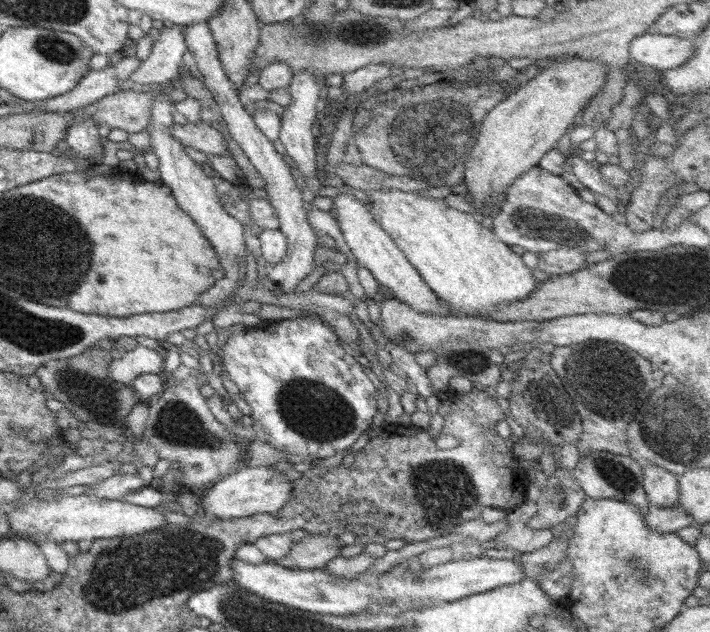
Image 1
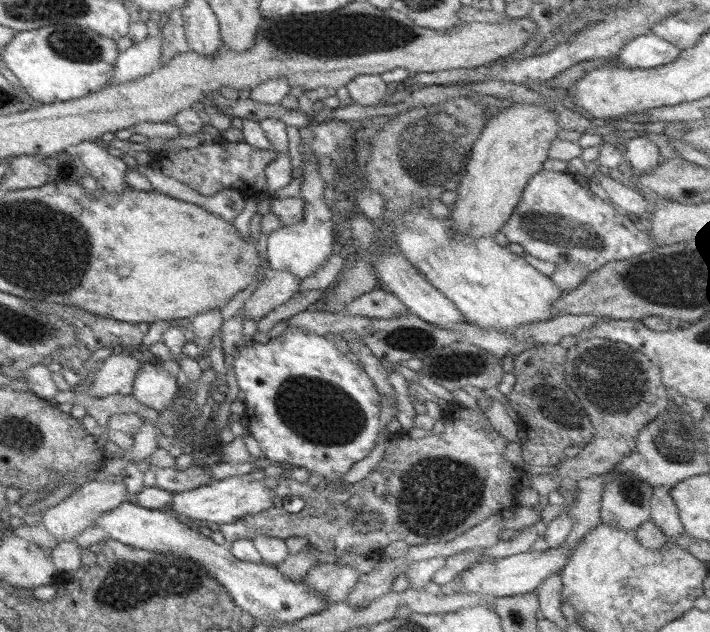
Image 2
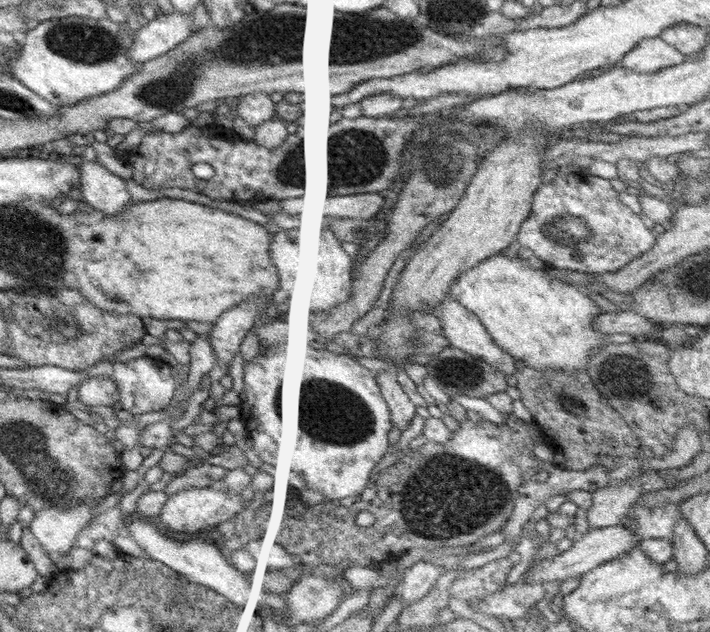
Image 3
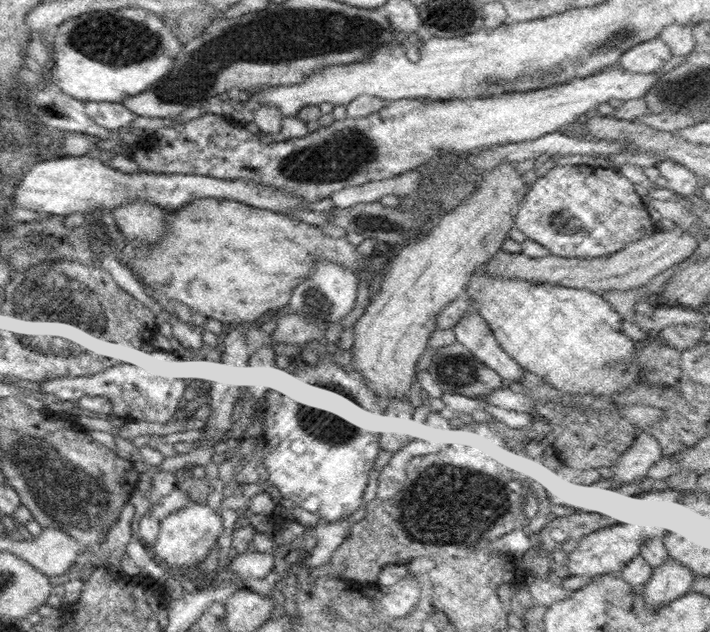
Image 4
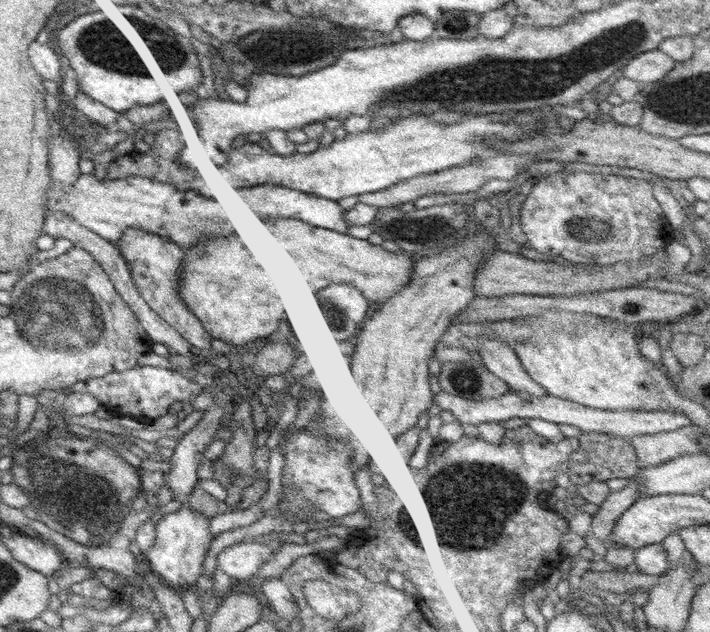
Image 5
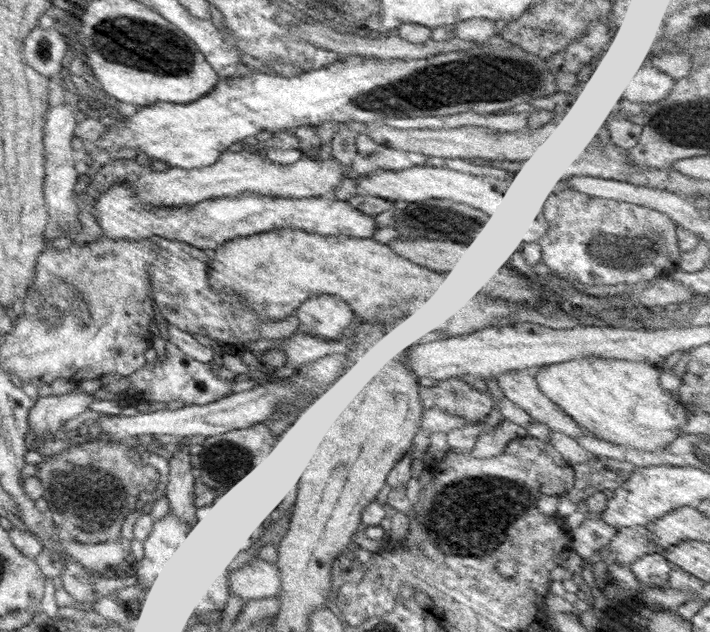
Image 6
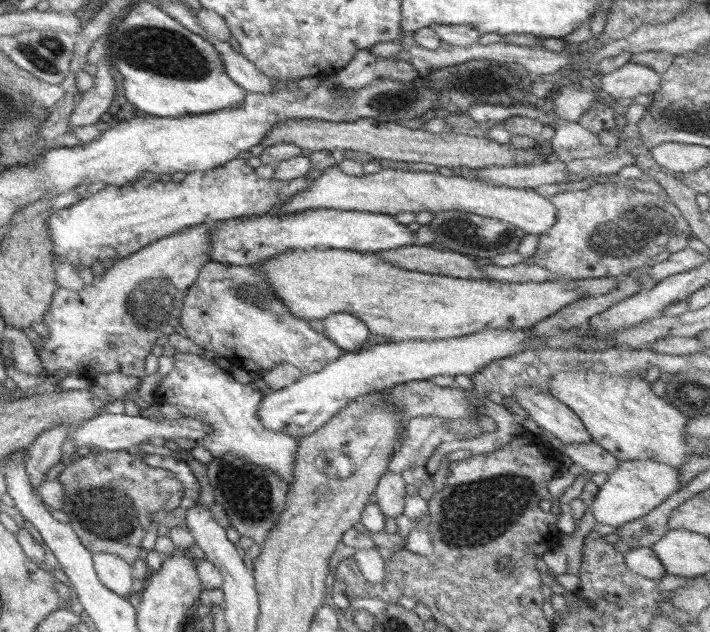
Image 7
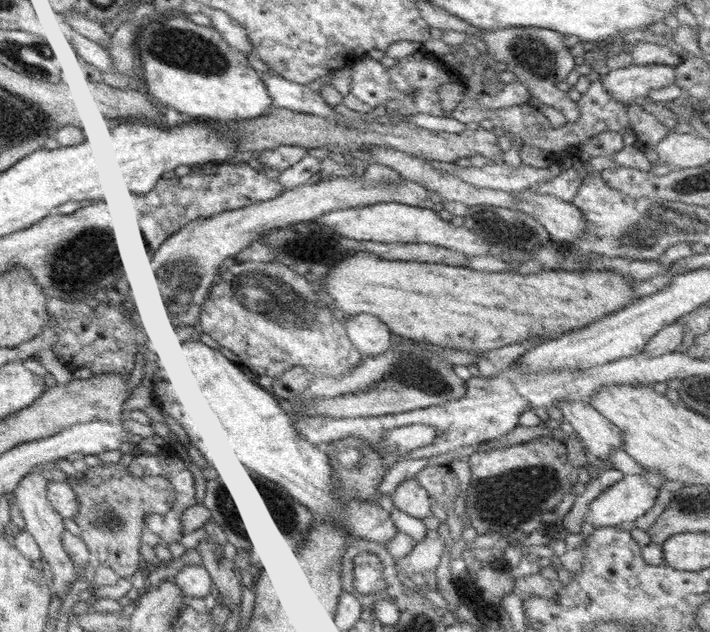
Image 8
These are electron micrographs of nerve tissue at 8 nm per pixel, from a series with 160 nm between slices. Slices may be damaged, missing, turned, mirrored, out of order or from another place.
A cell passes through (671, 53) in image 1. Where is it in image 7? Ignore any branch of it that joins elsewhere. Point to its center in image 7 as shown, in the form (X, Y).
(631, 80)

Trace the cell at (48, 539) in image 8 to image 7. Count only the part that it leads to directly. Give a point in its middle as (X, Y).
(44, 452)

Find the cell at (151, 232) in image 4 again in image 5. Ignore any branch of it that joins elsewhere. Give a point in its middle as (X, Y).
(155, 264)

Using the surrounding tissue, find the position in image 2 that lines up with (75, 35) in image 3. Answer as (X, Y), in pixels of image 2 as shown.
(86, 37)

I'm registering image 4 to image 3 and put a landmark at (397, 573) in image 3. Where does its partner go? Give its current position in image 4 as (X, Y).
(390, 576)

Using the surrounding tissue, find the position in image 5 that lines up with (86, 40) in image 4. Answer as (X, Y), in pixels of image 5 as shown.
(80, 45)

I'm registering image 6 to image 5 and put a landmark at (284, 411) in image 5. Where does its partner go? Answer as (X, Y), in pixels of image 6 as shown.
(286, 396)

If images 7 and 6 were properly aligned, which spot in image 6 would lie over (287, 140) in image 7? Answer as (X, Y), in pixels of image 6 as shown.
(282, 136)

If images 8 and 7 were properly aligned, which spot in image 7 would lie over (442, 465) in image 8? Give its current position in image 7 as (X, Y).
(425, 472)

